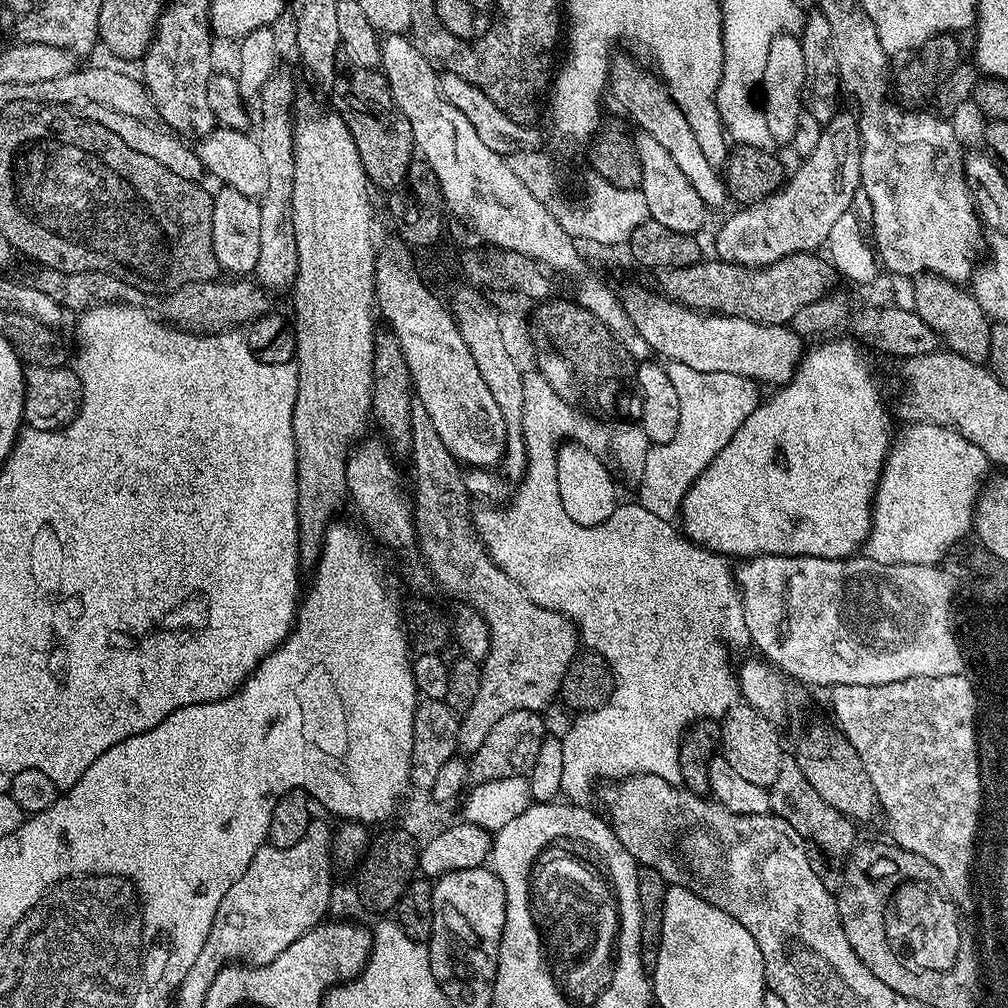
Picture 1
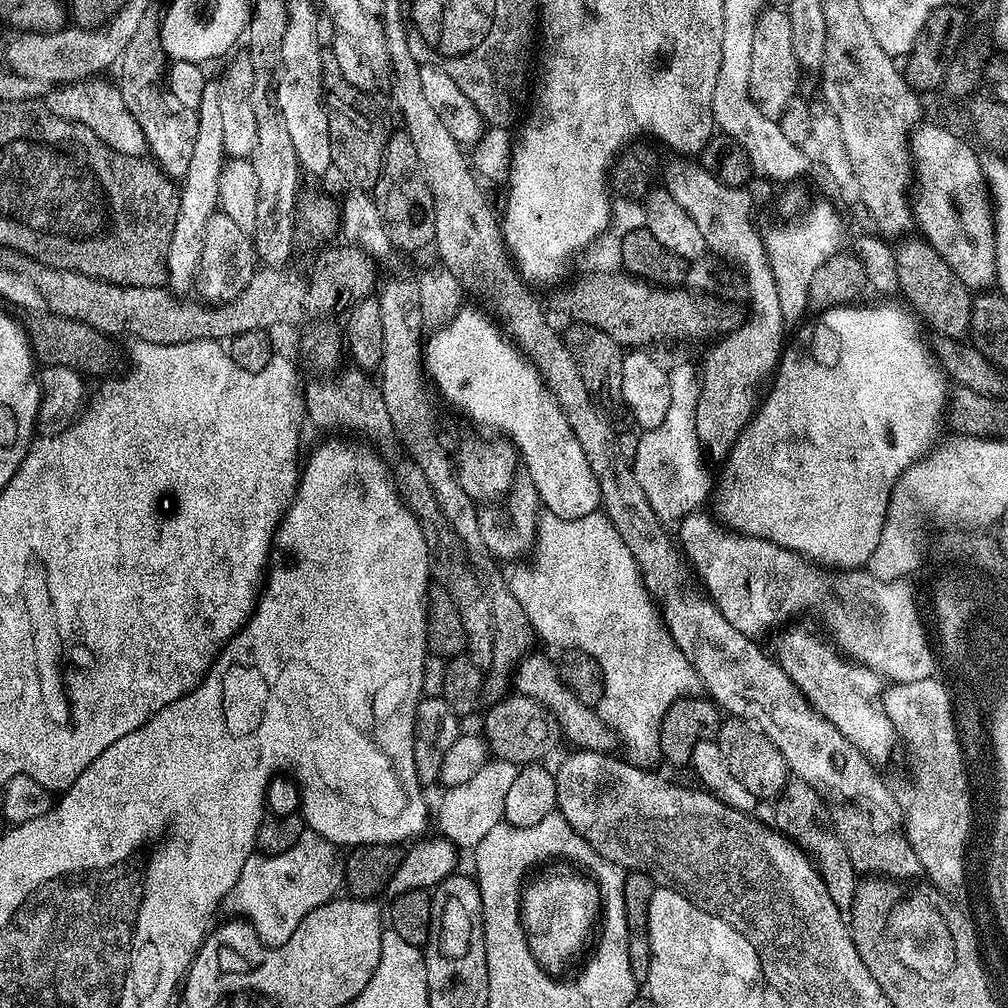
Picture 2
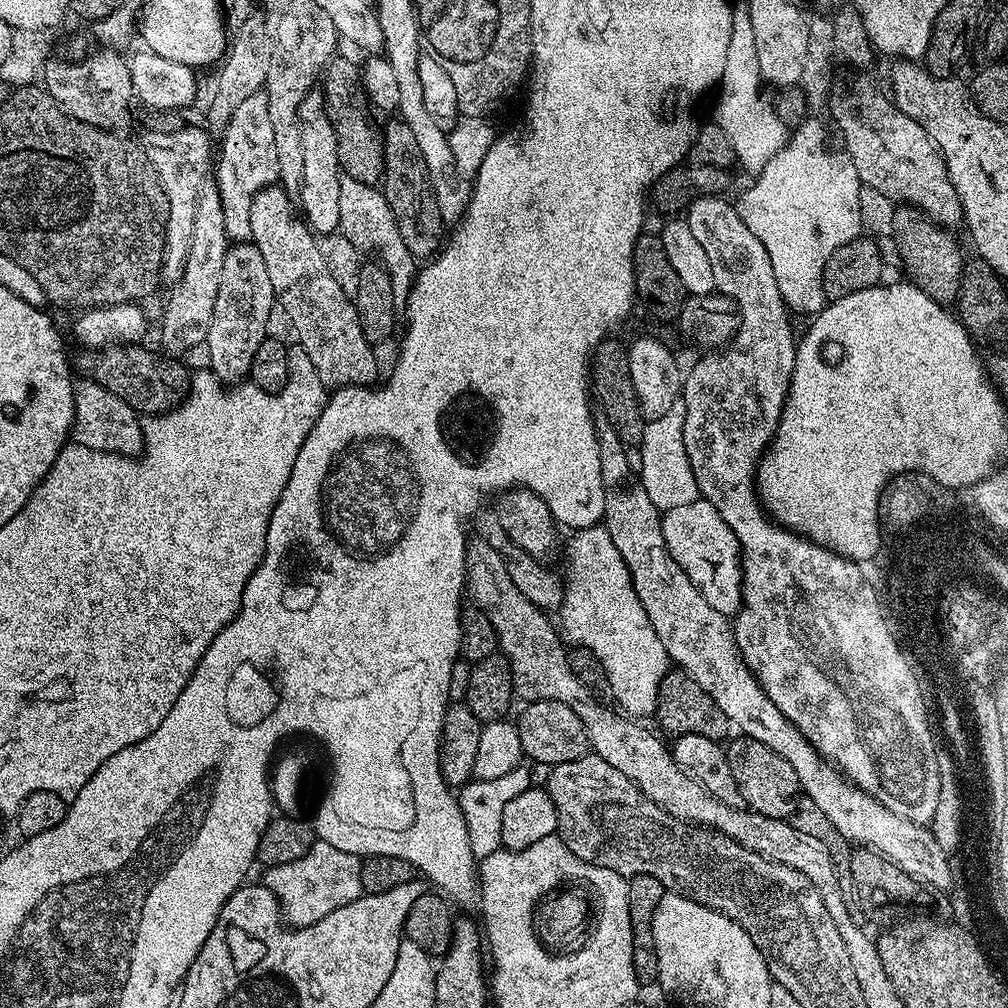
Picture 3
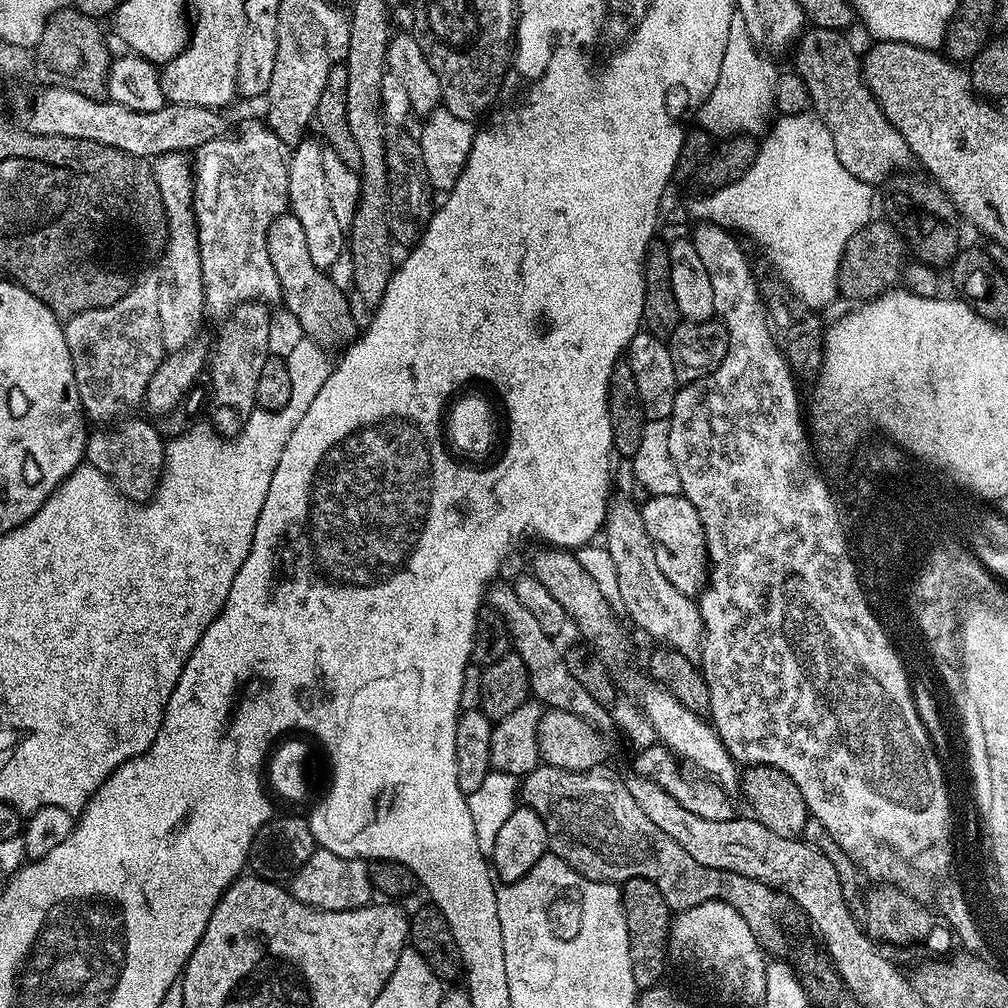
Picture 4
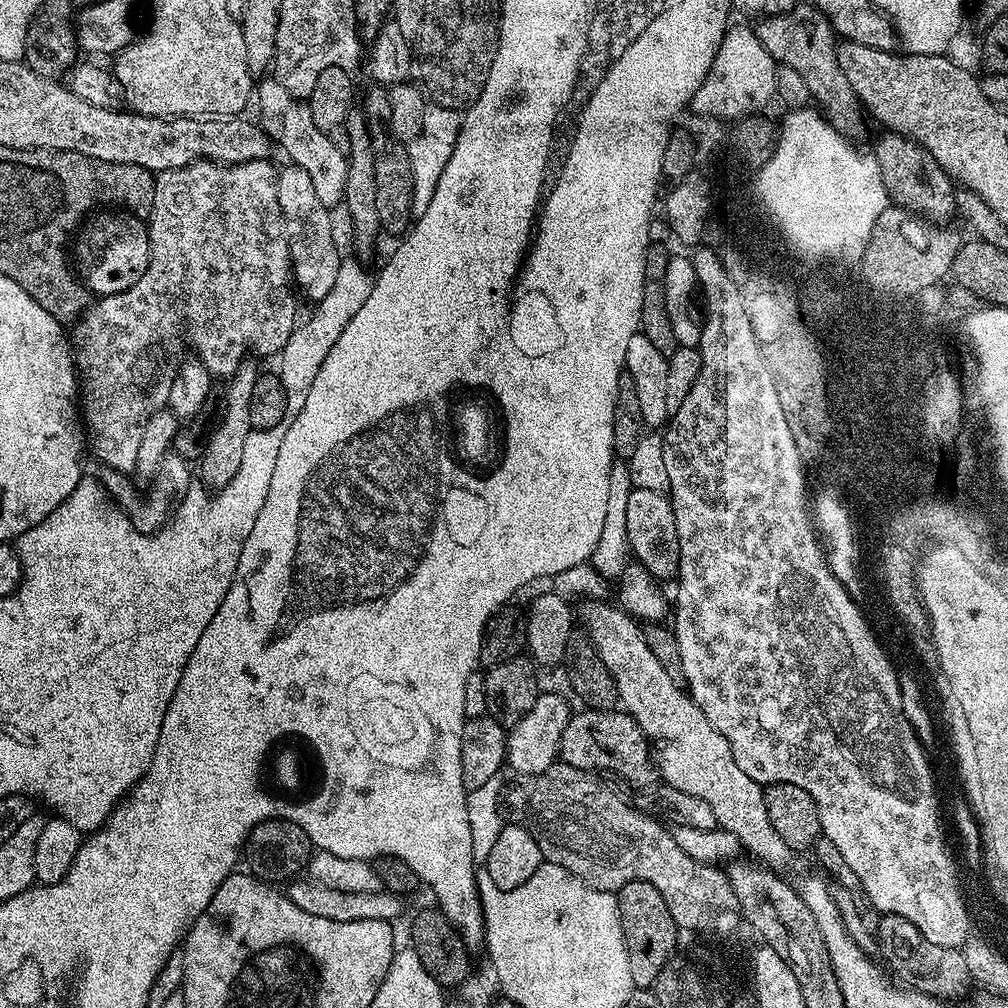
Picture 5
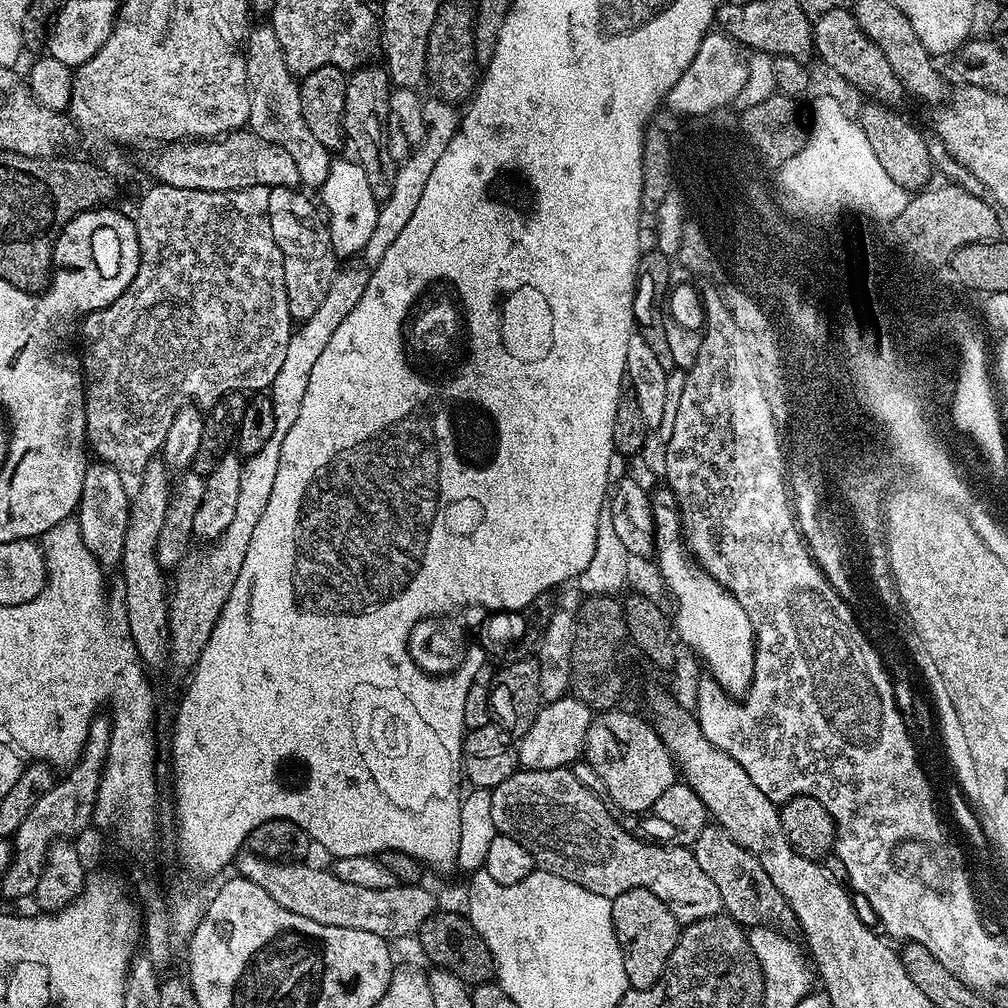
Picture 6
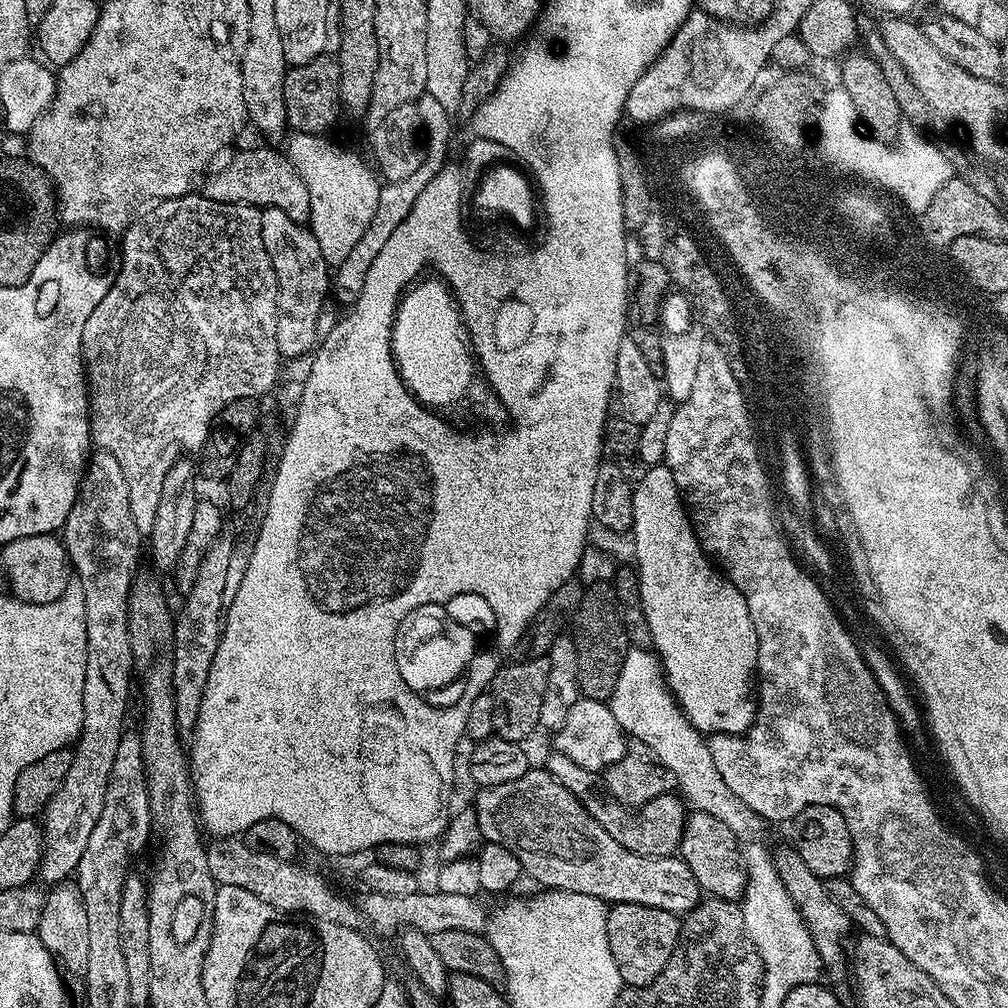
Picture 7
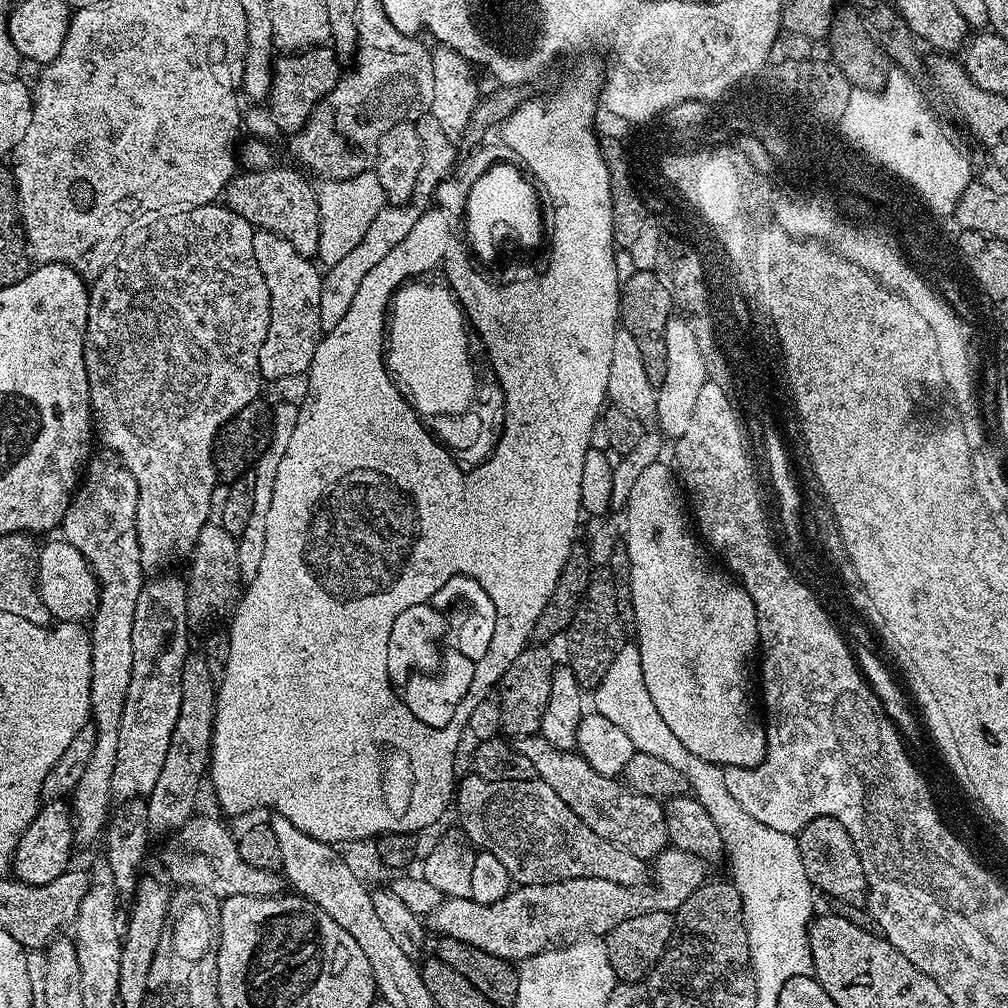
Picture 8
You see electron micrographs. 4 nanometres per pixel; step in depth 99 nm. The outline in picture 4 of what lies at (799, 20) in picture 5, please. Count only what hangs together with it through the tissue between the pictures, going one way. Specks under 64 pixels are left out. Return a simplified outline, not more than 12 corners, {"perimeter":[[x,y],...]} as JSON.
{"perimeter":[[835,28],[801,32],[794,71],[854,178],[912,151]]}

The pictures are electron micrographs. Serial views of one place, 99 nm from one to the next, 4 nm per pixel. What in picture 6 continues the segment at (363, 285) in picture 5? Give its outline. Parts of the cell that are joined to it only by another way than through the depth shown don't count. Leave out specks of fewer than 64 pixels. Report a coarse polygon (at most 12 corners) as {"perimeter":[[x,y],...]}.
{"perimeter":[[360,262],[337,267],[325,301],[286,346],[272,392],[286,438],[314,362],[369,282]]}

